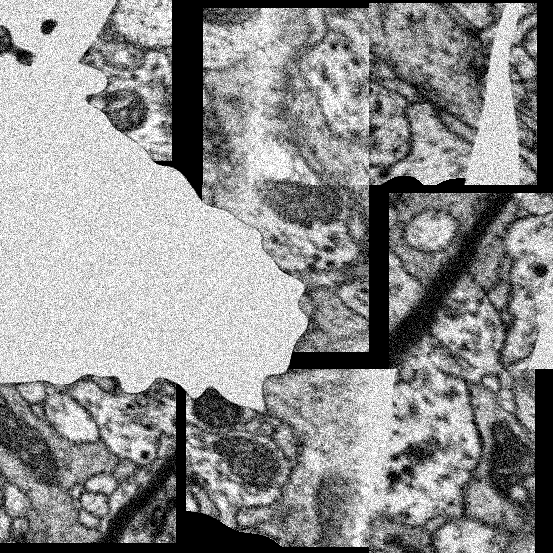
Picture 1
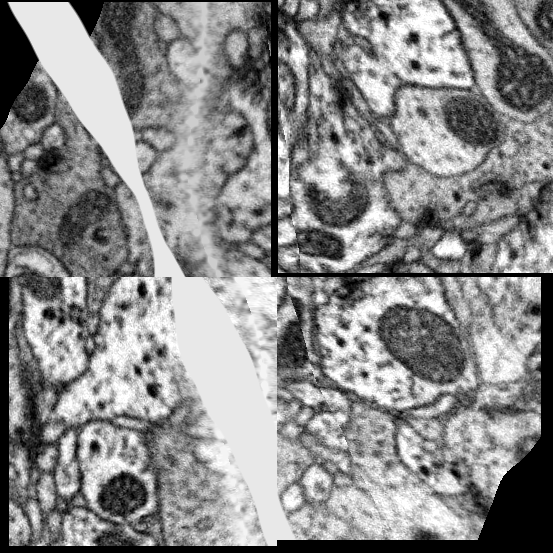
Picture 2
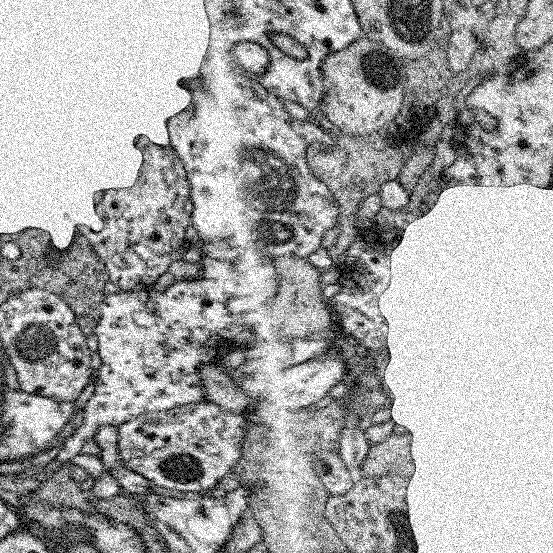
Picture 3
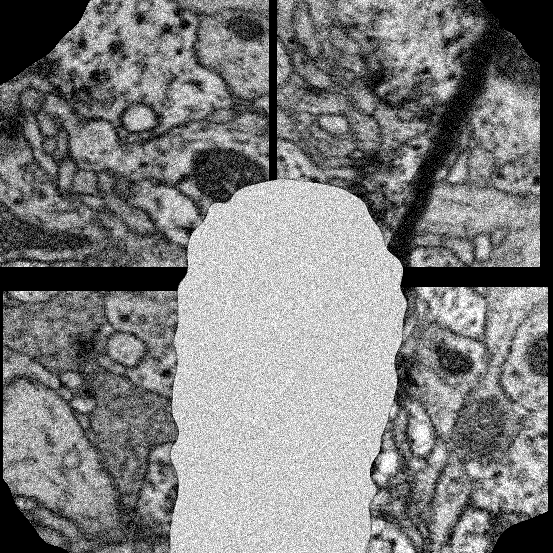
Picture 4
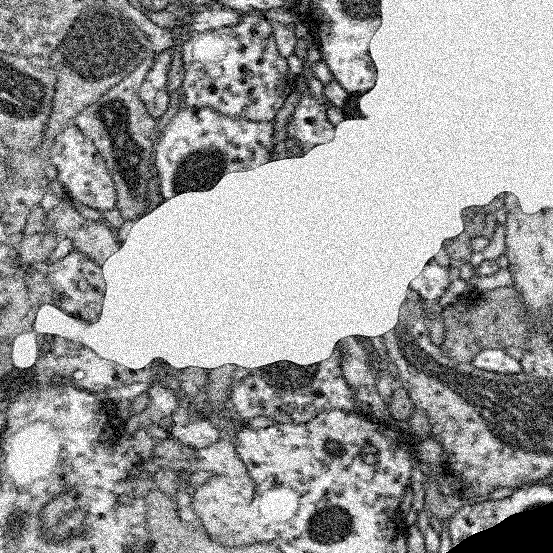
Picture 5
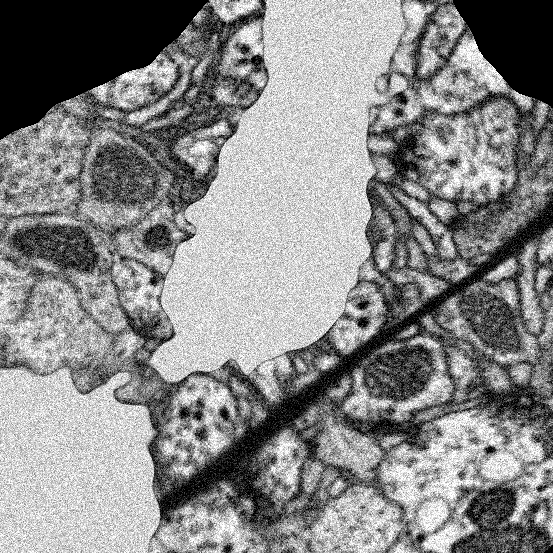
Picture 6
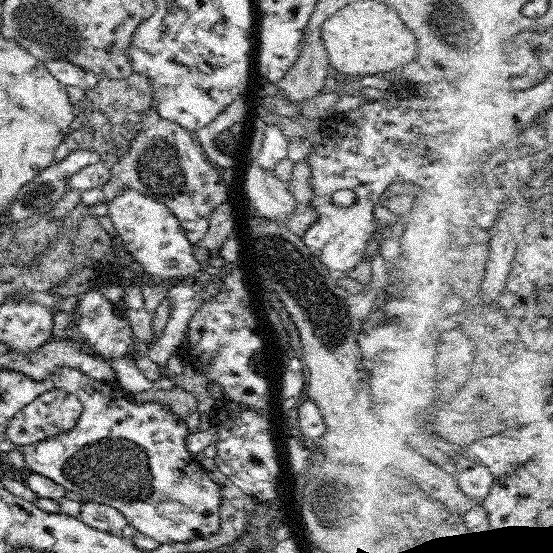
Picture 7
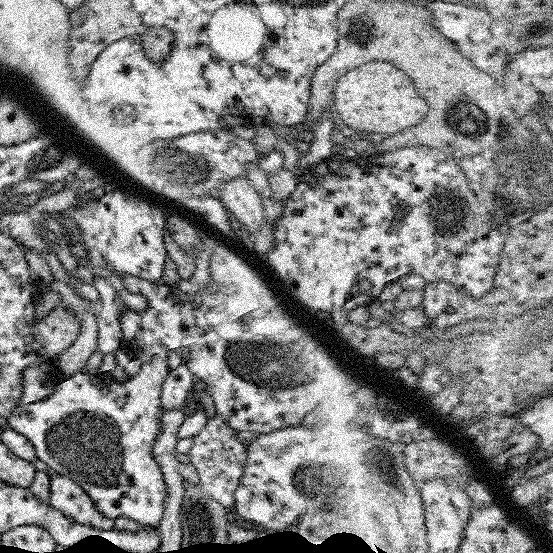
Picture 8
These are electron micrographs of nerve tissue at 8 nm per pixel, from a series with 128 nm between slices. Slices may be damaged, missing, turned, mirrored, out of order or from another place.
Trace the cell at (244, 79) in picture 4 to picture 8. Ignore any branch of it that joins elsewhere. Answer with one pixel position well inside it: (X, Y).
(374, 97)

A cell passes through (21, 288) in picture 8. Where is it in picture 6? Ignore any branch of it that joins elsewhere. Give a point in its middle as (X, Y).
(441, 32)

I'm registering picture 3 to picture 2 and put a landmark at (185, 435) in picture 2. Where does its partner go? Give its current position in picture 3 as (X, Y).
(224, 402)

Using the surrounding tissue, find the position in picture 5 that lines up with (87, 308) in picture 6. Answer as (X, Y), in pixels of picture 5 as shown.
(12, 146)

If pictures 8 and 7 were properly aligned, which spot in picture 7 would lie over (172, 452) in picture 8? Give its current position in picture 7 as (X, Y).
(206, 463)

